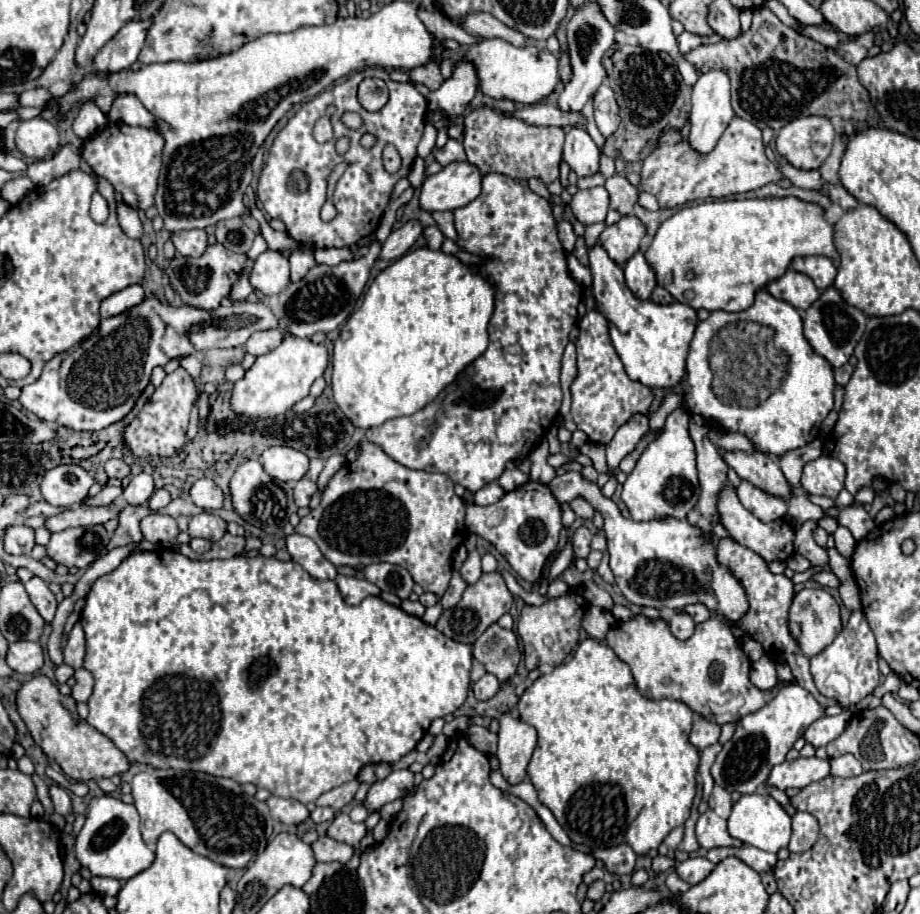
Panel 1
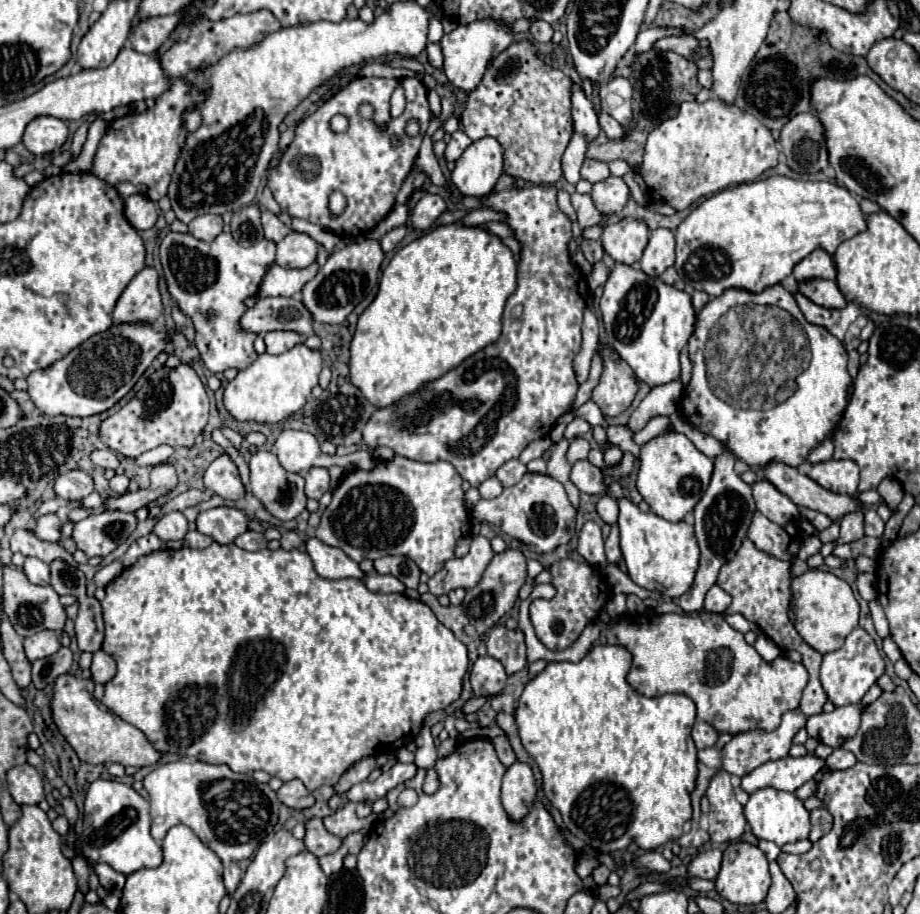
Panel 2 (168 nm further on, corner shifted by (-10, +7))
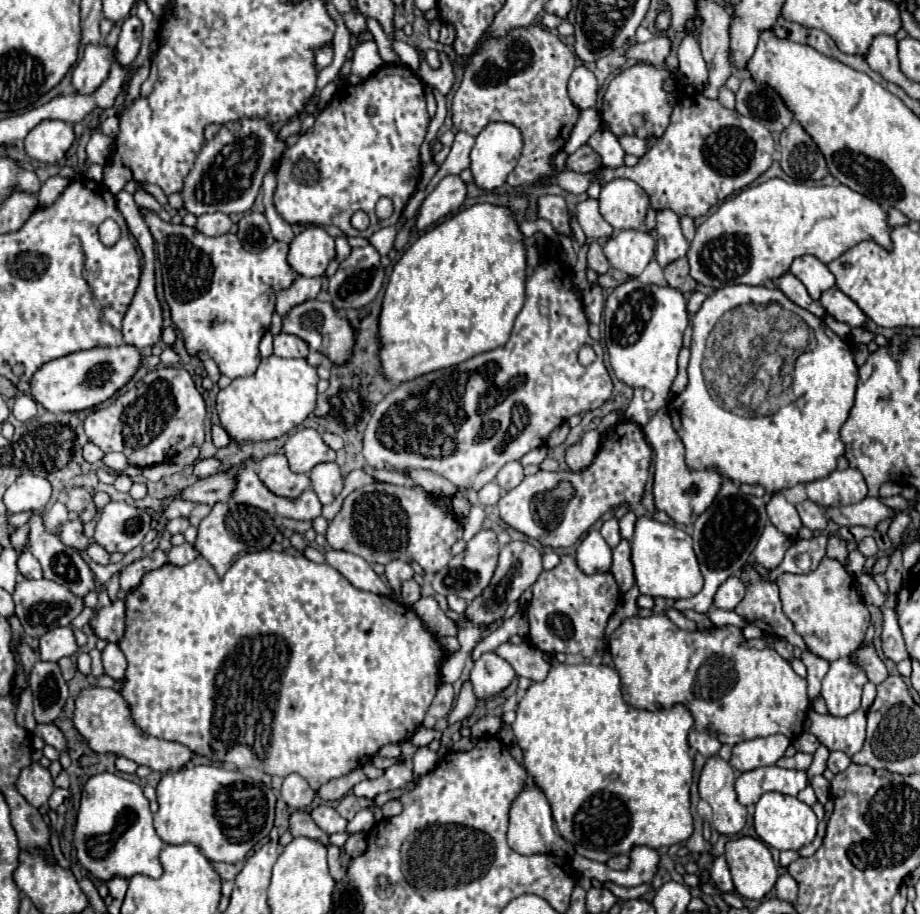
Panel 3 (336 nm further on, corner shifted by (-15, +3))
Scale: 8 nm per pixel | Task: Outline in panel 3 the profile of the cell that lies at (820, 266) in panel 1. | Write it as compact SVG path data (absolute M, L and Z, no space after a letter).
M800 256L790 264L790 274L794 274L808 290L808 294L818 300L824 290L834 286L834 278L826 264L814 256Z

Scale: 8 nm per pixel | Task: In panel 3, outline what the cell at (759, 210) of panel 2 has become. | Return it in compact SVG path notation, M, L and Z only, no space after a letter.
M772 178L734 194L698 226L688 252L690 274L714 290L728 282L758 286L786 274L792 260L804 254L830 264L862 240L872 240L890 252L890 230L888 212L844 184L806 186Z

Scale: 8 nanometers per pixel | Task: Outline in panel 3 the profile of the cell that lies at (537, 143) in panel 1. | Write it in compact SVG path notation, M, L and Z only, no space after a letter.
M540 24L512 28L510 32L506 32L504 36L498 36L498 38L484 34L478 42L478 48L472 52L470 62L464 66L464 78L462 78L462 82L454 94L452 106L450 106L454 126L458 130L468 132L470 136L478 136L480 130L488 122L504 120L504 122L512 122L524 134L522 156L518 160L518 166L508 176L510 186L526 186L526 184L532 186L540 176L552 174L550 158L554 152L558 152L566 144L566 140L578 120L578 114L580 114L580 110L574 106L574 102L570 100L570 96L566 92L566 84L568 84L568 78L574 68L576 68L574 52L558 36L554 36Z

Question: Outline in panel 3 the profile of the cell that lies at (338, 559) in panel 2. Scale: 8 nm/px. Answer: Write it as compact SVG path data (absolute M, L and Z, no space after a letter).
M328 550L326 552L326 562L340 570L356 588L368 590L374 594L388 596L391 588L388 588L382 578L372 570L372 566L358 554L352 552L342 552L342 550Z

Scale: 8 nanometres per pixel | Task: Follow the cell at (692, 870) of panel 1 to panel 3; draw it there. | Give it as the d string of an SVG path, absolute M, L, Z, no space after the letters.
M718 856L710 868L710 874L712 874L712 882L714 886L720 890L720 892L734 892L734 884L732 884L732 876L730 876L730 870L728 870L728 864L726 864L726 858L724 856Z

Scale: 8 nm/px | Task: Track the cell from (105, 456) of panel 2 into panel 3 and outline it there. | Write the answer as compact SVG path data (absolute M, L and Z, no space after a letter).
M88 442L82 450L84 450L84 460L88 460L90 464L100 462L100 460L102 460L102 456L104 456L104 452L102 452L98 446L94 446L92 442Z

